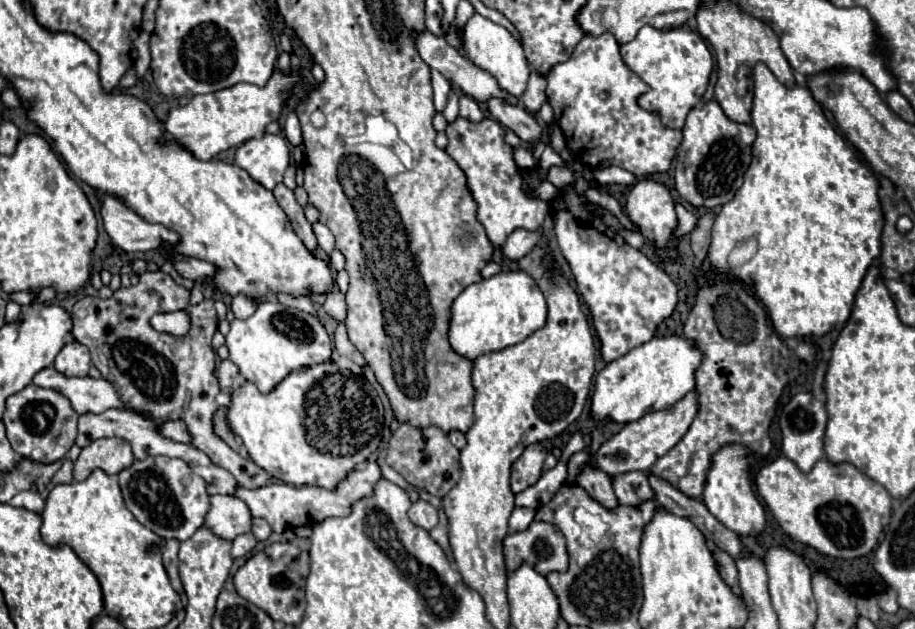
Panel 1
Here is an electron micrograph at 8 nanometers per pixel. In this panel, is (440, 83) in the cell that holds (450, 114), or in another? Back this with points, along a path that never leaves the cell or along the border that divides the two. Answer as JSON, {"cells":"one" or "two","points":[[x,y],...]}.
{"cells":"two","points":[[443,113],[443,110],[447,105],[449,92],[453,89]]}

